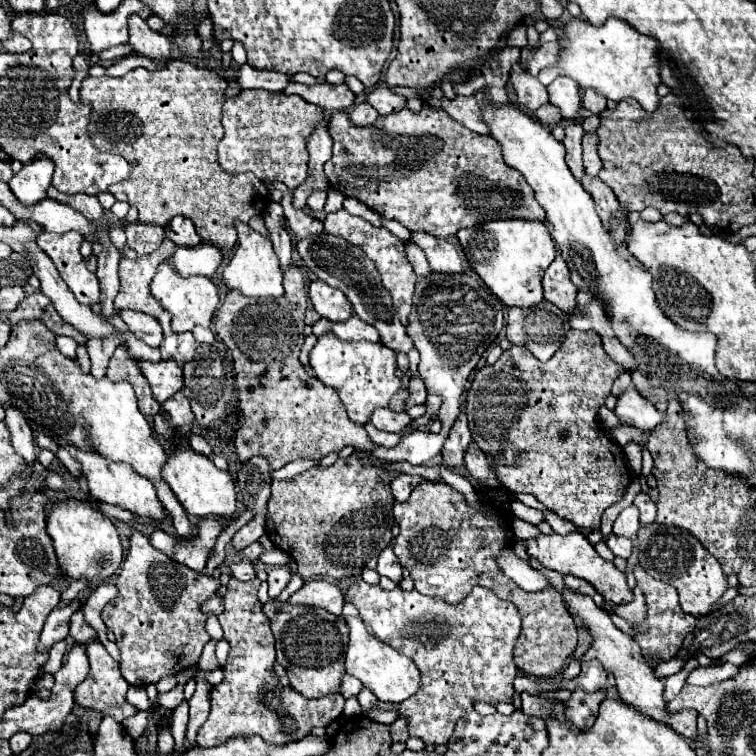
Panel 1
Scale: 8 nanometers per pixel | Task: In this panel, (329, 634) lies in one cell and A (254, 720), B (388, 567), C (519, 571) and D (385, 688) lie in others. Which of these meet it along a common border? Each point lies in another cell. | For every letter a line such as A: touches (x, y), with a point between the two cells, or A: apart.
A: touches (271, 631)
B: apart
C: apart
D: touches (347, 642)

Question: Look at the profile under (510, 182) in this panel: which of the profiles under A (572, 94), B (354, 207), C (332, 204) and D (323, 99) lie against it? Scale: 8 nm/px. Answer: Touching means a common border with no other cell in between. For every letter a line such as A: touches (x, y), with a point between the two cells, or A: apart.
A: apart
B: touches (364, 204)
C: touches (338, 190)
D: touches (337, 110)

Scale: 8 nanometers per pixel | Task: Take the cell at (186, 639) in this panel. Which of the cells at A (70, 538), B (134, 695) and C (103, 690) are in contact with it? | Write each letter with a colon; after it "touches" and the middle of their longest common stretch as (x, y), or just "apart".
A: touches (118, 568)
B: touches (136, 686)
C: touches (122, 674)

